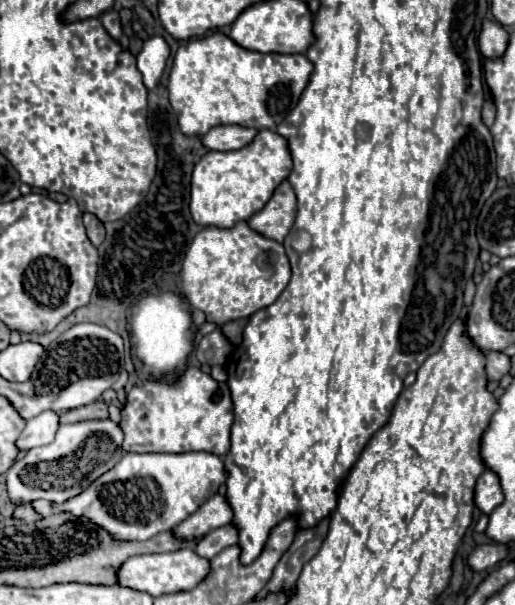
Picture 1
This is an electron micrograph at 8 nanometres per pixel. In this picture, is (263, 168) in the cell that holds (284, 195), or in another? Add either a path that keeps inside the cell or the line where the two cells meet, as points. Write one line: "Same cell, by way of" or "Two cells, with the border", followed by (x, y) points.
Two cells, with the border (248, 221), (256, 212), (260, 212), (264, 208), (272, 197), (274, 190), (284, 180), (288, 179)

